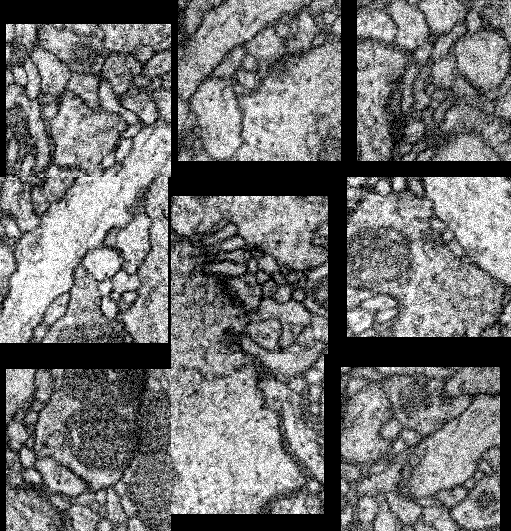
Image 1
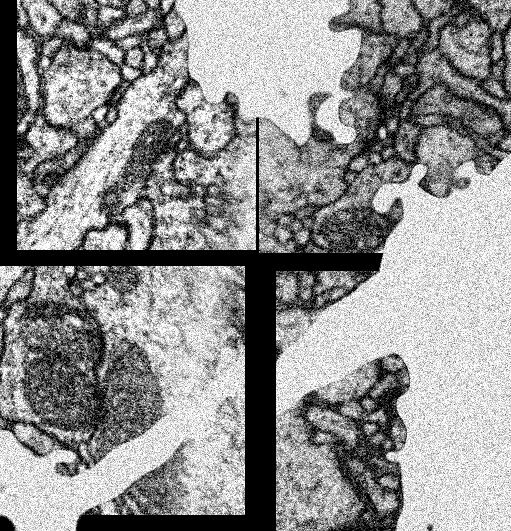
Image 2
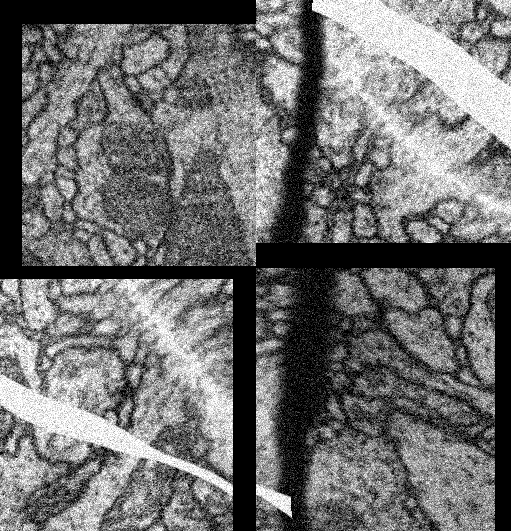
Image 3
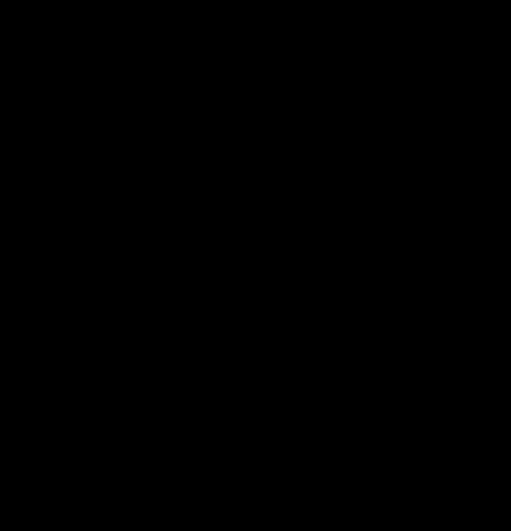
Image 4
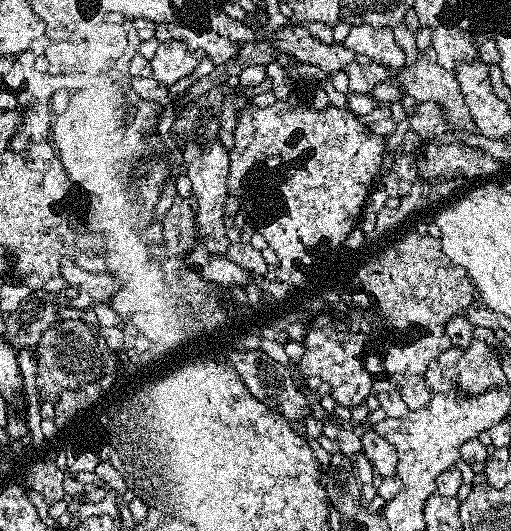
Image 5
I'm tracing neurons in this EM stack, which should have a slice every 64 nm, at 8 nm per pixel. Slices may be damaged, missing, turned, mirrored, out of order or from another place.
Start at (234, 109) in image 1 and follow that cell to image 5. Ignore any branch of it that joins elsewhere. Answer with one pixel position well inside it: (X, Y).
(208, 164)

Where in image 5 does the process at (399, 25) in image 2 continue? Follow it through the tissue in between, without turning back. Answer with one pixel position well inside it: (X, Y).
(426, 81)

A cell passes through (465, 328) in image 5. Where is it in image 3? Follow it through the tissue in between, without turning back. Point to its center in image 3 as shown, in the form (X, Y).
(474, 32)

